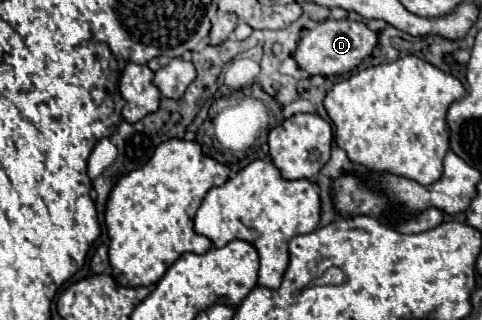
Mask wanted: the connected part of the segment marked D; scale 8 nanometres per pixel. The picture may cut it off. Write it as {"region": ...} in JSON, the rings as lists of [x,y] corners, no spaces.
{"region":[[[327,19],[303,33],[293,57],[299,69],[307,71],[309,75],[333,77],[333,75],[343,75],[353,71],[365,57],[373,53],[375,47],[377,47],[377,33],[371,31],[365,23],[351,21],[351,19],[341,19],[341,21]]]}

